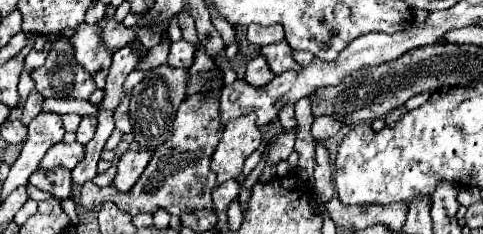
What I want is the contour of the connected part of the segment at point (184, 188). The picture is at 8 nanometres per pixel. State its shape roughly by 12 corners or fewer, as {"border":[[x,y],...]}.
{"border":[[222,77],[180,105],[130,191],[82,185],[86,211],[214,209]]}

